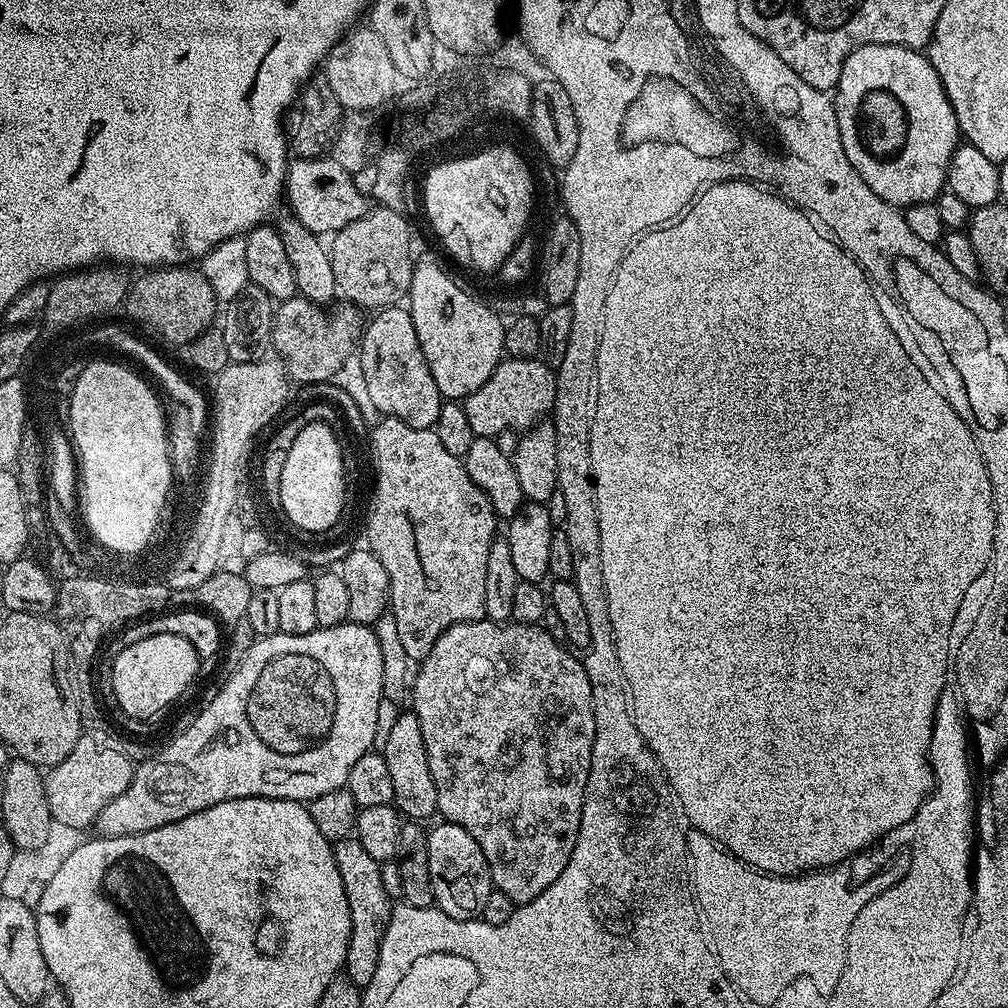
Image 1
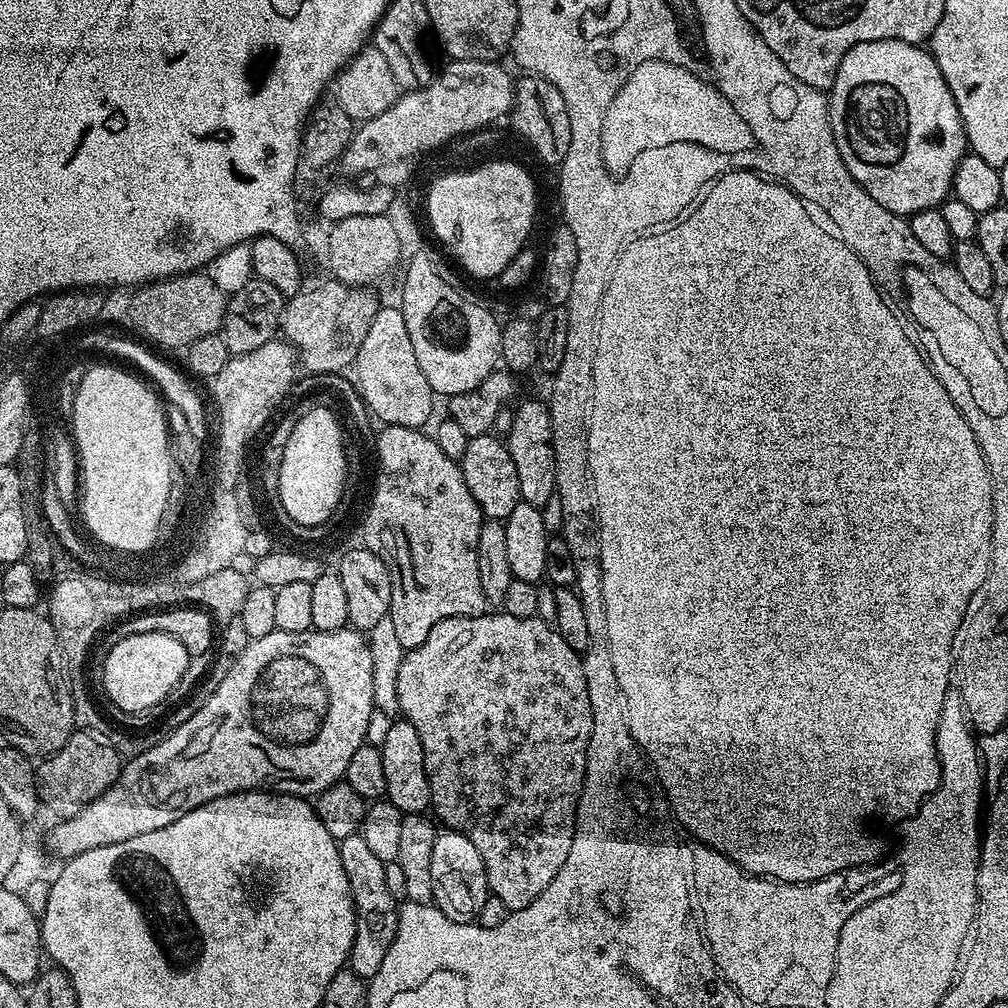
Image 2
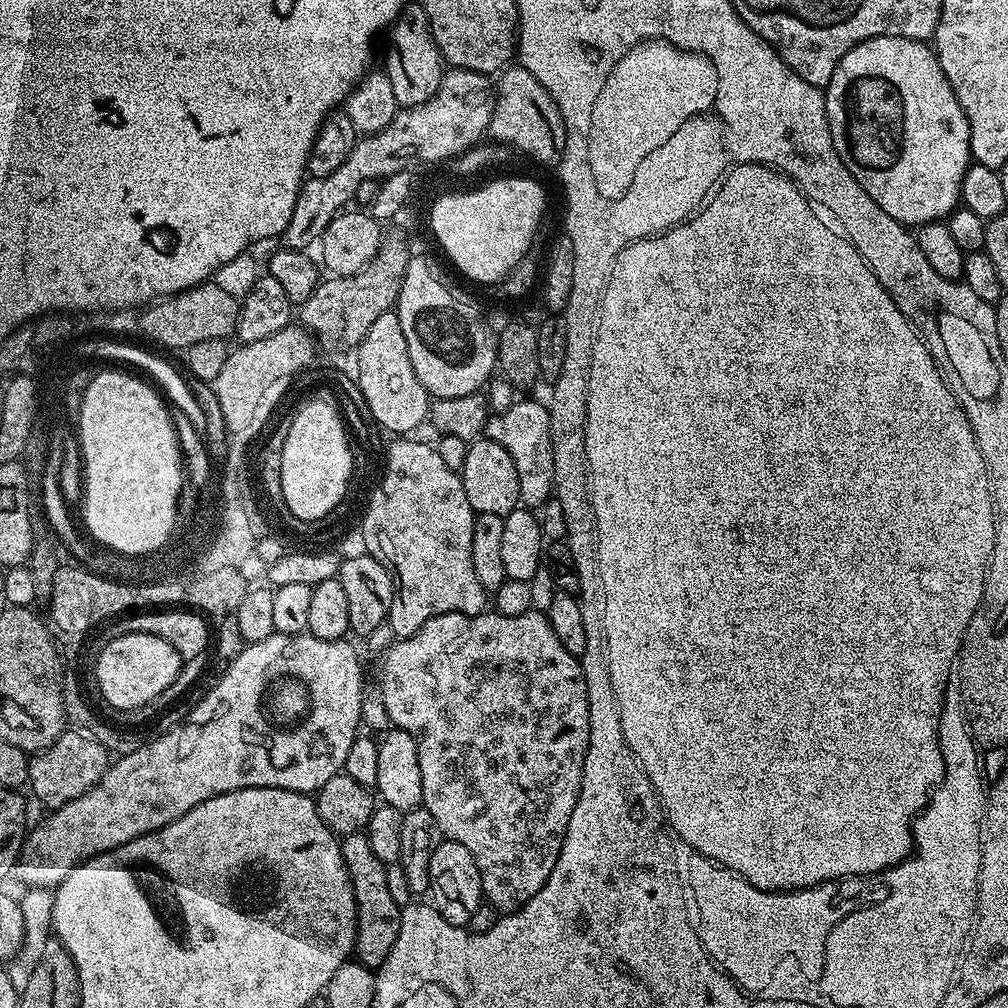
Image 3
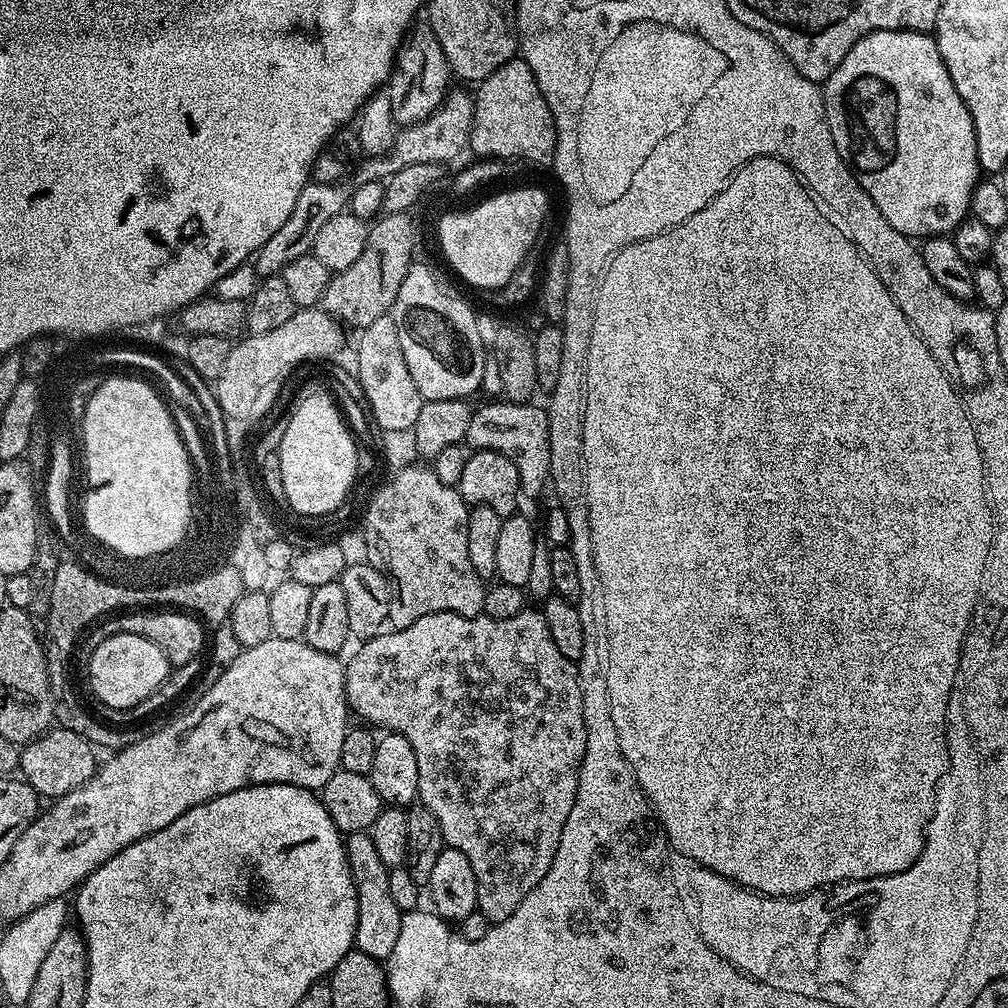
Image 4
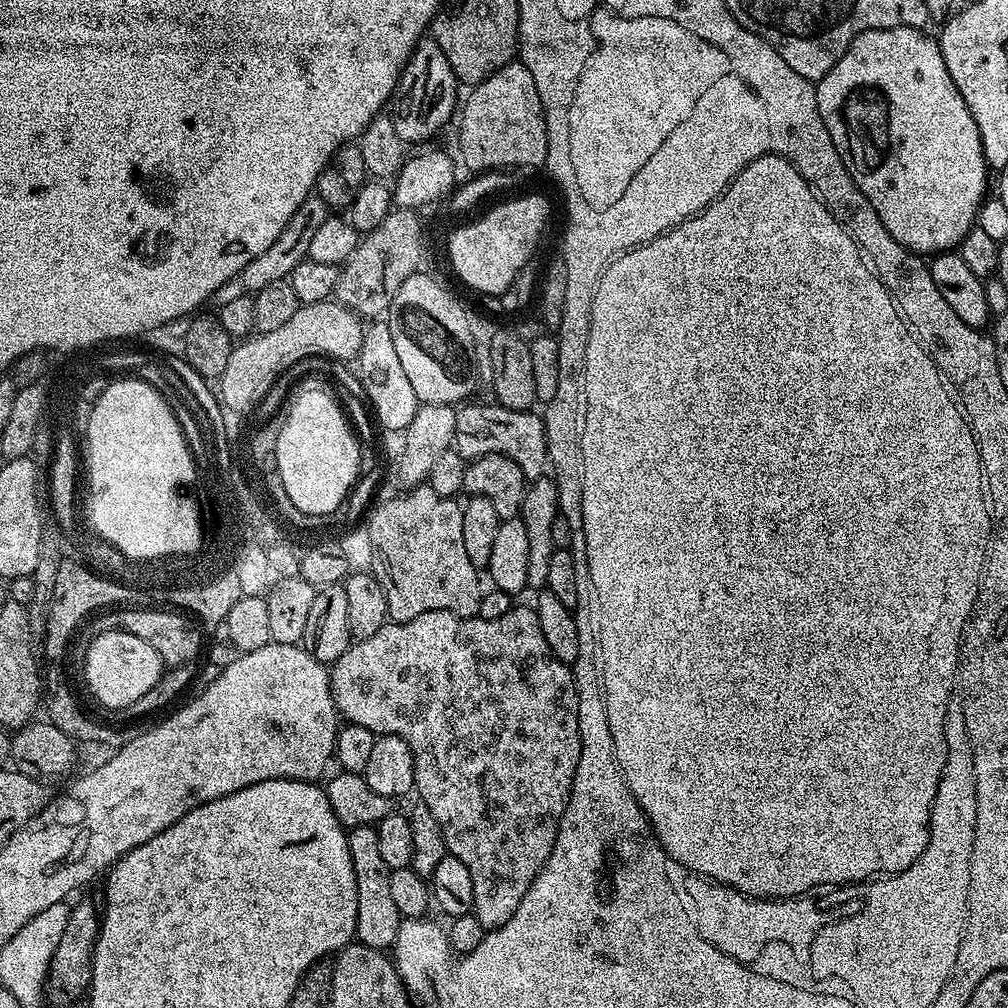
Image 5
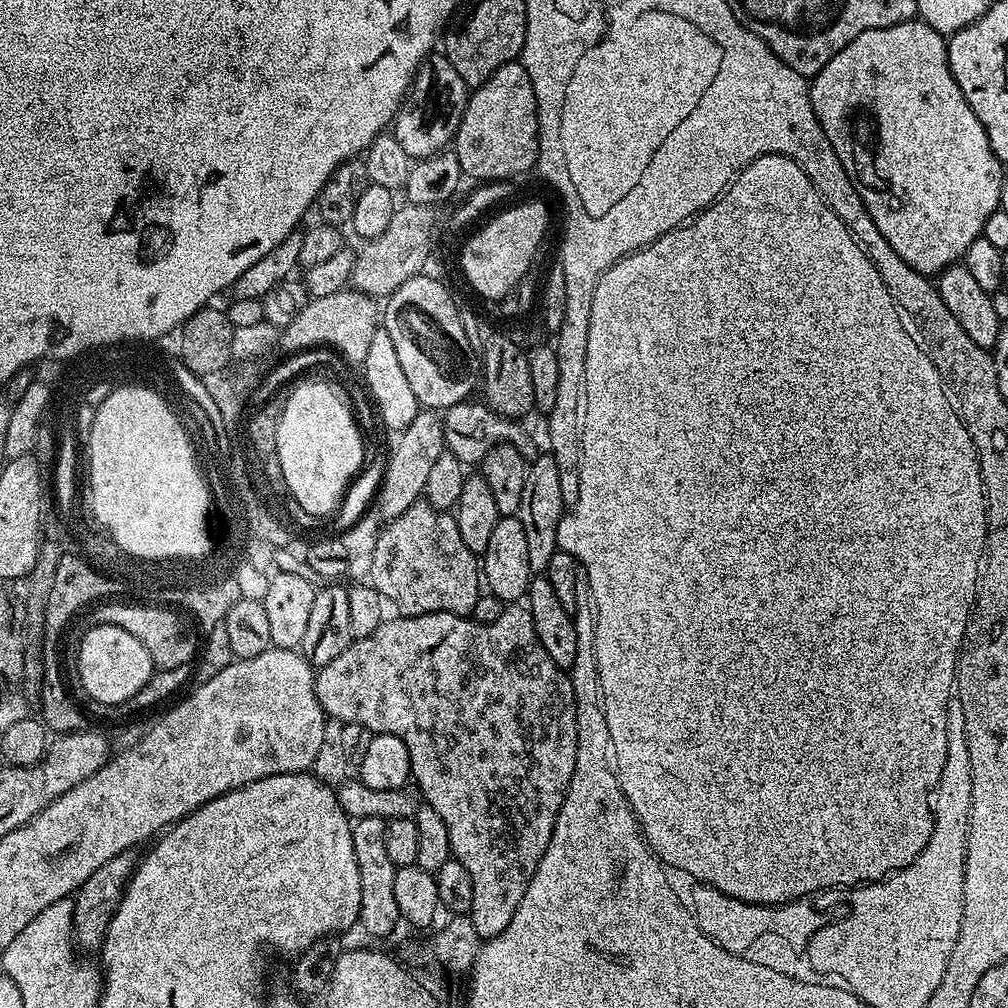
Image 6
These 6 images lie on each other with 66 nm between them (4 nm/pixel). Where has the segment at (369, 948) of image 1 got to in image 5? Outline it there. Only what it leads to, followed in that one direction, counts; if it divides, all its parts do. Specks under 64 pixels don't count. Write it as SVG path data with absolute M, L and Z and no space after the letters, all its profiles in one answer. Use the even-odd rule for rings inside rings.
M365 826L351 829L348 832L348 849L350 850L350 862L354 866L354 882L358 894L355 939L371 948L391 949L398 938L398 926L402 917L394 902L394 893L390 891L392 869L386 866L382 858L375 827Z

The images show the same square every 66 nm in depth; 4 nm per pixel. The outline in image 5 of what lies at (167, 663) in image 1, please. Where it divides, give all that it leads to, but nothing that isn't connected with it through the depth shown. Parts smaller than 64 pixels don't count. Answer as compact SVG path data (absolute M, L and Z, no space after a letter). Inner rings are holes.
M98 632L91 637L88 653L84 656L84 680L92 696L104 708L123 710L130 702L138 702L165 671L166 666L158 658L150 642L134 638L129 632Z

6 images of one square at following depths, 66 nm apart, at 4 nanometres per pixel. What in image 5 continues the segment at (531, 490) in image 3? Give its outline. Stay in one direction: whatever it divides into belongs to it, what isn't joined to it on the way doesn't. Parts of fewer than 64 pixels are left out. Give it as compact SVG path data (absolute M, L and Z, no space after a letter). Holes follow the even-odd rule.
M495 402L472 403L465 403L456 413L454 447L465 461L471 462L486 454L502 454L518 462L525 481L541 479L549 467L543 419L537 413L535 416L535 411L532 410L519 412L503 408L501 404Z

